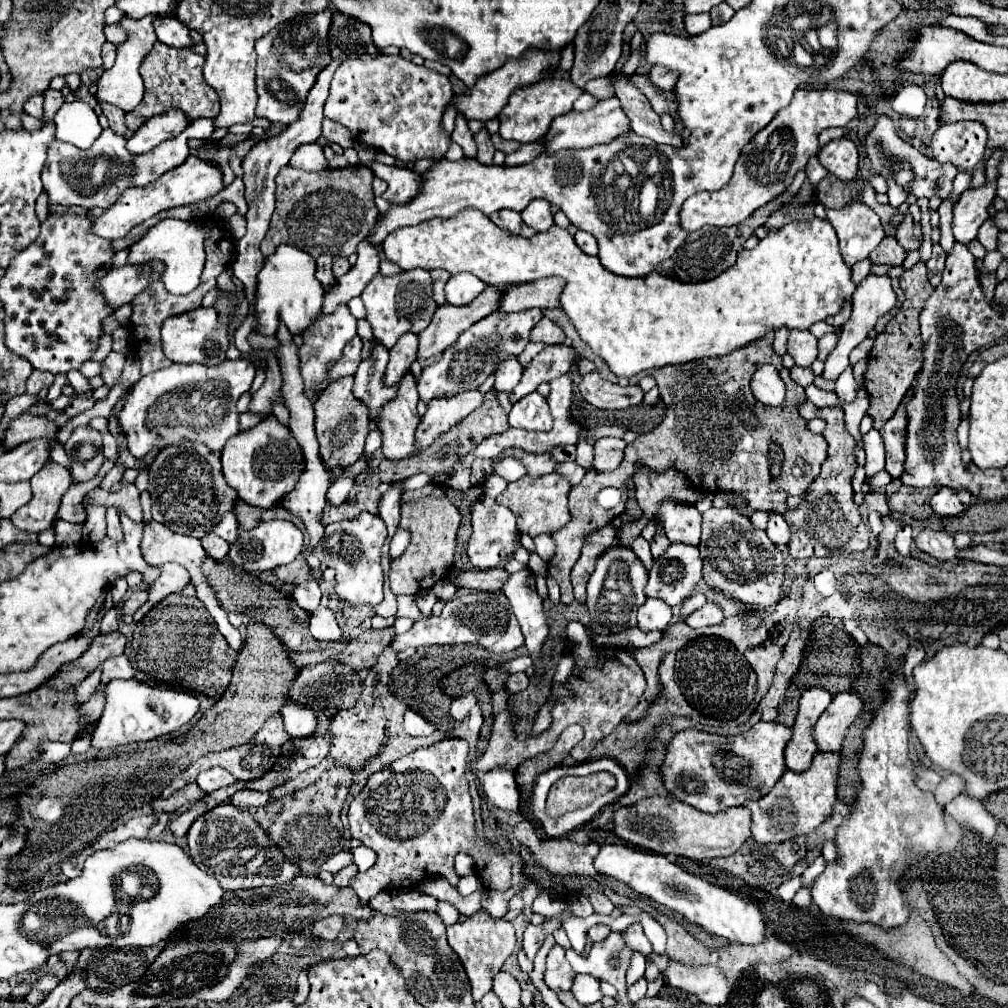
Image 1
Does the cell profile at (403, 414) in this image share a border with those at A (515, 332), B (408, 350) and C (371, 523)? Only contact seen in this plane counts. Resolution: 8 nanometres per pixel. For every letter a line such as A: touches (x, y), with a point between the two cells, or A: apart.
A: touches (417, 390)
B: touches (402, 377)
C: apart

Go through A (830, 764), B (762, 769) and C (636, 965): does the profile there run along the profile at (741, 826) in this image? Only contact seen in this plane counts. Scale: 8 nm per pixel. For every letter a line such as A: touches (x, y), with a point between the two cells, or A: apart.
A: touches (751, 820)
B: touches (703, 810)
C: apart

